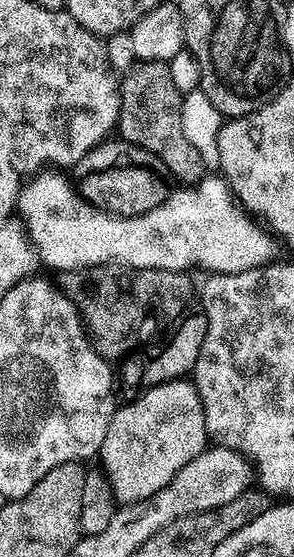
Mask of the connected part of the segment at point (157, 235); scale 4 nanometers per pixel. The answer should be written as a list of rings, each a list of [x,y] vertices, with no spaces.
[[[38,172],[28,179],[21,187],[21,194],[17,197],[16,213],[19,215],[19,221],[27,235],[30,243],[35,247],[37,257],[42,263],[45,262],[51,269],[56,272],[68,272],[71,270],[88,271],[91,266],[127,266],[130,270],[179,270],[182,272],[192,271],[192,266],[198,266],[204,272],[212,272],[214,274],[234,274],[235,272],[247,272],[256,266],[267,266],[274,261],[277,246],[273,243],[274,235],[253,214],[249,212],[234,197],[233,191],[224,177],[206,176],[199,182],[182,185],[181,190],[174,189],[168,196],[167,200],[163,200],[163,204],[159,204],[159,208],[151,208],[151,212],[143,212],[139,216],[131,216],[130,218],[121,218],[117,214],[109,214],[106,210],[100,210],[97,206],[92,206],[86,198],[81,194],[80,189],[75,188],[64,178],[61,172]]]

